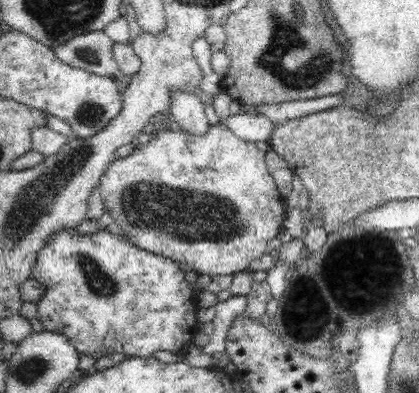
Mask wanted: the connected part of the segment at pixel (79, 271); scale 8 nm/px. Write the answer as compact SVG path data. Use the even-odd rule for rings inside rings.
M78 227L64 228L64 230L57 231L56 234L49 239L45 247L42 247L36 256L35 266L31 273L31 280L42 285L44 294L36 300L37 306L36 317L44 331L60 333L69 338L69 341L77 348L78 355L90 356L95 360L98 358L118 352L124 354L126 357L155 357L154 354L160 351L166 351L176 354L183 354L188 352L194 345L193 337L199 331L199 326L196 324L196 300L194 300L194 292L192 292L192 284L188 284L184 280L182 270L178 268L178 264L174 264L172 259L164 258L164 255L150 254L148 251L139 249L135 244L123 239L123 235L113 232L111 229L102 229L95 233L86 234L84 230L78 231Z

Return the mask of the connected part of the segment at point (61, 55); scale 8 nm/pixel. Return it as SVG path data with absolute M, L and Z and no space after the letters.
M93 31L58 44L52 50L63 64L72 68L113 77L119 71L113 58L113 43L104 32Z

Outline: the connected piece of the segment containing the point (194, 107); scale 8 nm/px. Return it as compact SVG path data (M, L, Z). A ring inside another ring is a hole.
M180 90L172 92L169 110L182 131L196 136L207 134L211 125L206 119L203 103L204 97L198 97L195 93Z

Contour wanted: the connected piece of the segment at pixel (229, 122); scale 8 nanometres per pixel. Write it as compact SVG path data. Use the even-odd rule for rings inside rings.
M252 112L231 114L224 120L225 126L237 137L244 141L268 142L275 124L267 116Z

